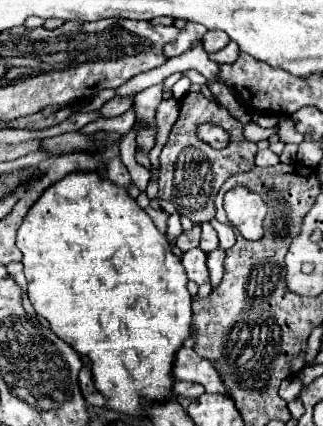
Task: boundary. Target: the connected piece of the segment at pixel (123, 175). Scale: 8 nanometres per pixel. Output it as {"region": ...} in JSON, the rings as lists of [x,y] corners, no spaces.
{"region":[[[113,158],[107,162],[107,174],[105,176],[107,176],[107,180],[111,180],[113,184],[119,184],[125,190],[129,190],[129,186],[131,186],[131,176],[129,176],[127,168],[123,166],[121,158]]]}

